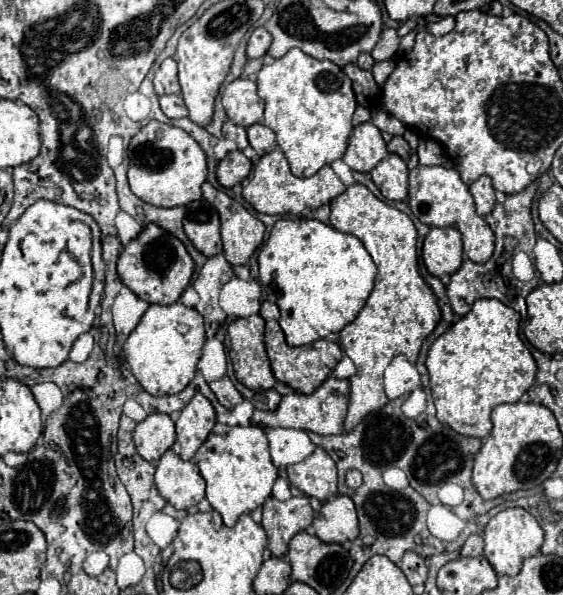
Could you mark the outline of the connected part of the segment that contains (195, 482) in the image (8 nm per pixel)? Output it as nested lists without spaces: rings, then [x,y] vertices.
[[[174,450],[164,452],[156,464],[156,488],[174,508],[190,508],[204,498],[206,482],[194,462],[182,460]]]

